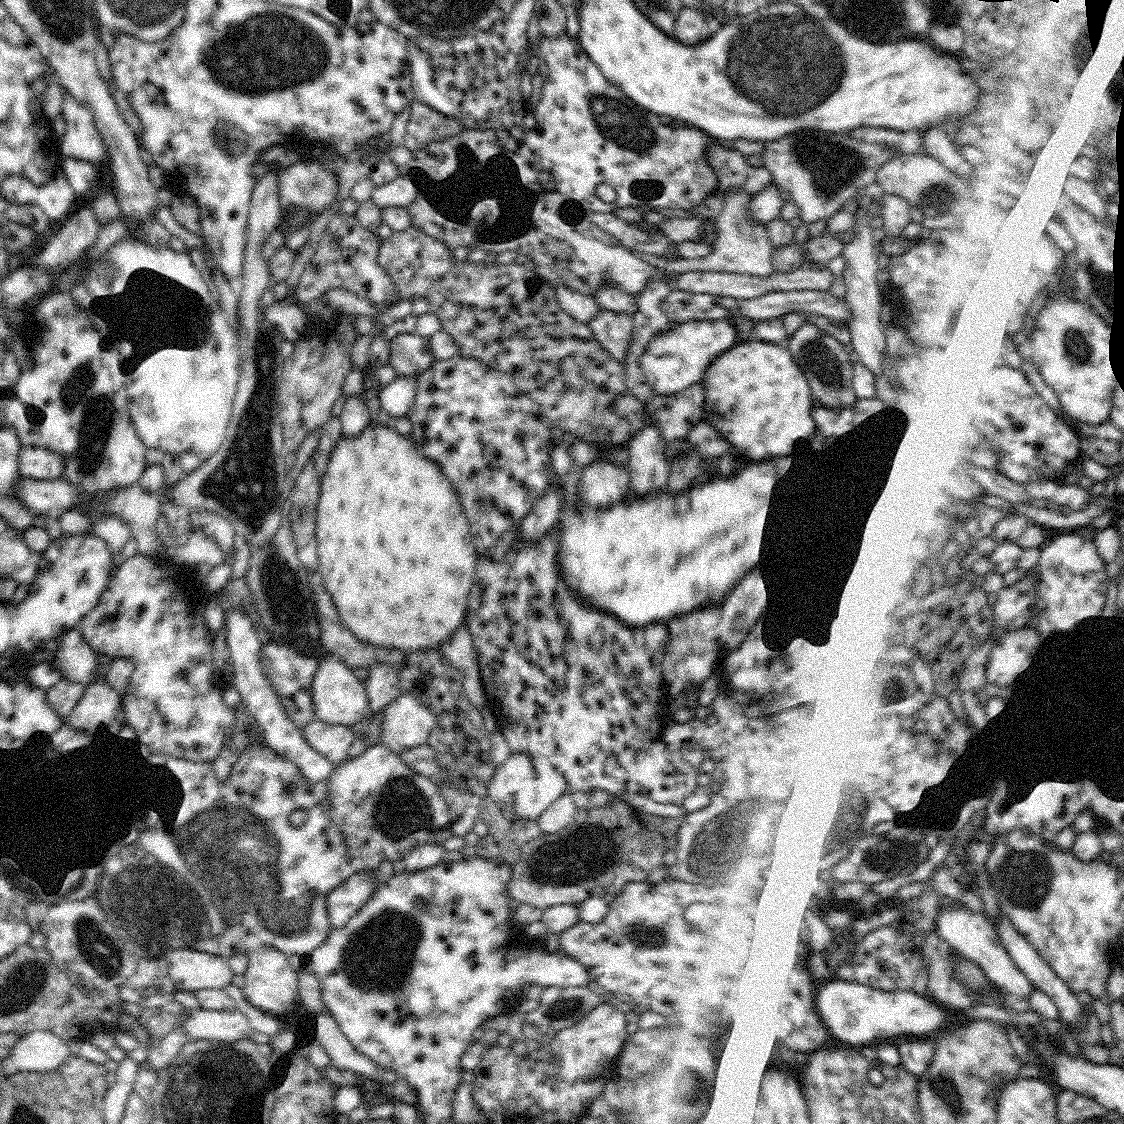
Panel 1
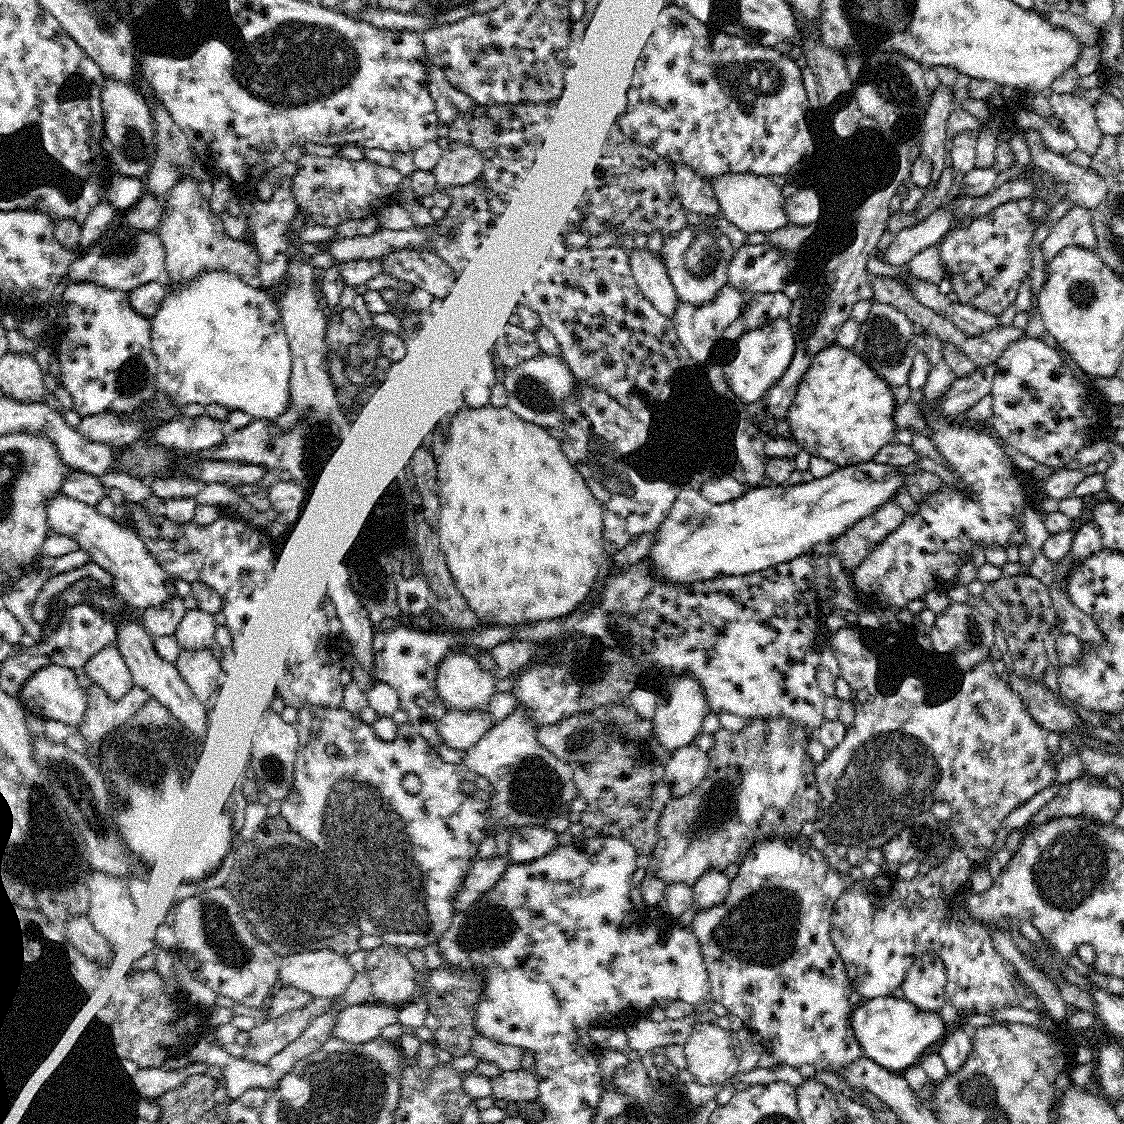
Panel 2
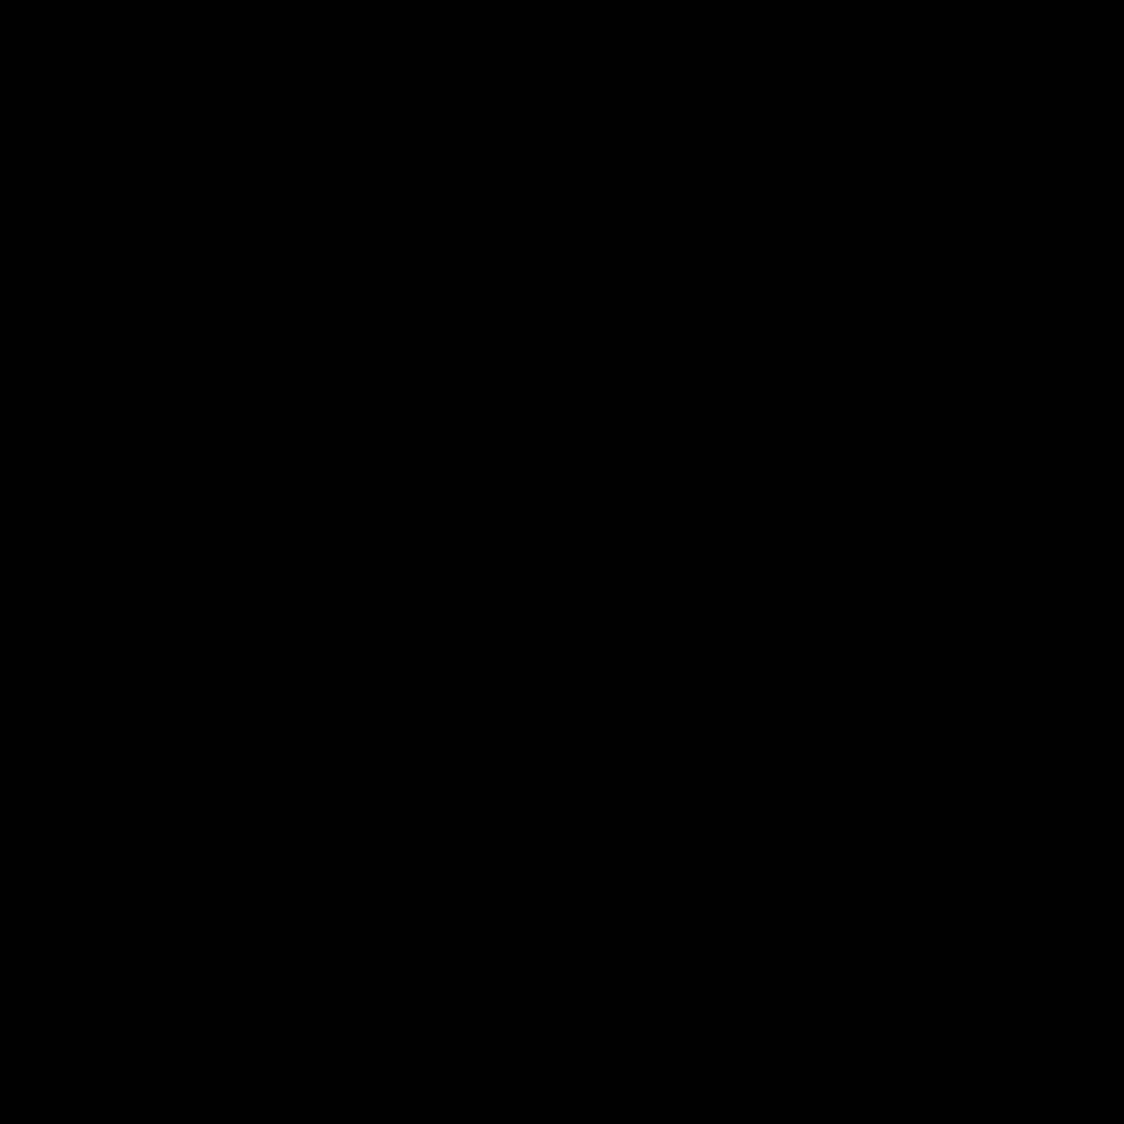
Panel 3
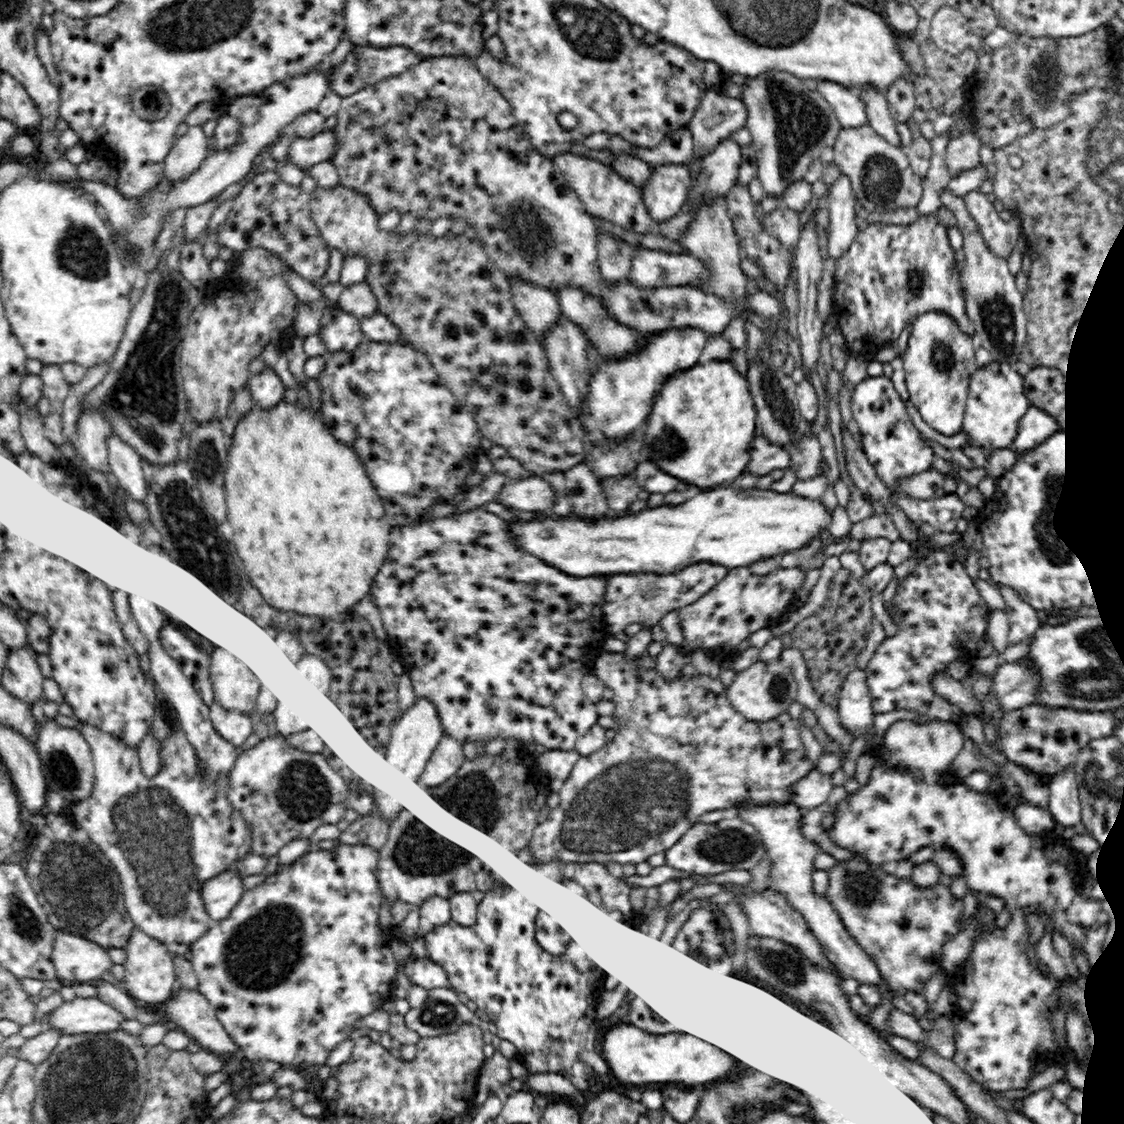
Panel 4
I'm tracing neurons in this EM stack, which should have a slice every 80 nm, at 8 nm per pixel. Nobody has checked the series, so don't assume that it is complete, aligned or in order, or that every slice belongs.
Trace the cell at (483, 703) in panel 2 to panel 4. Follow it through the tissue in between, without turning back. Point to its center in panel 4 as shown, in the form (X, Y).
(235, 686)

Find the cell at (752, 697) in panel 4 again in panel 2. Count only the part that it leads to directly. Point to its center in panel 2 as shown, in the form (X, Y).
(962, 636)

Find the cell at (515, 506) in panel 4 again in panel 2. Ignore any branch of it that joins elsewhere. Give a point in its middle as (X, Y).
(719, 490)

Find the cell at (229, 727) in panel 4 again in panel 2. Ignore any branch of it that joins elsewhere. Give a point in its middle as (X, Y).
(460, 730)

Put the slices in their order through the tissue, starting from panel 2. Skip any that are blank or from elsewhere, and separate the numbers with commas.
2, 1, 4

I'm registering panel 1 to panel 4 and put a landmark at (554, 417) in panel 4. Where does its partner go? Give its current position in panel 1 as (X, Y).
(613, 395)

